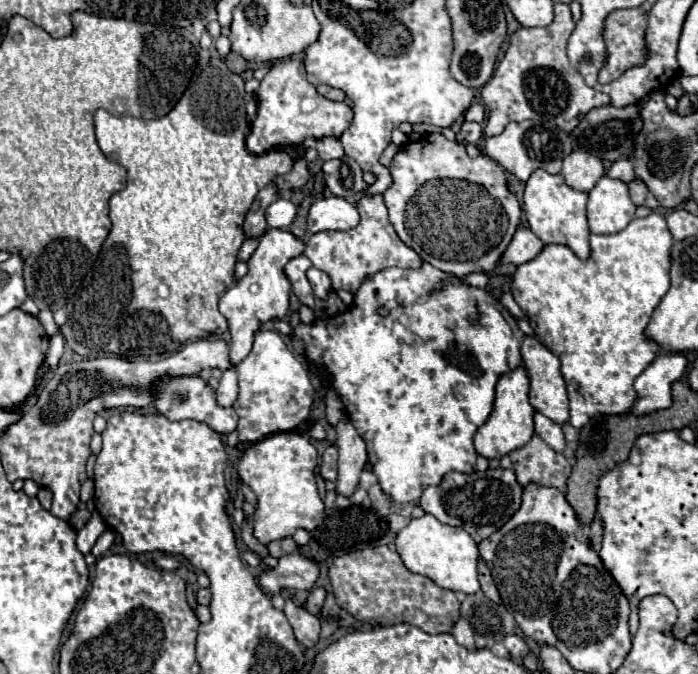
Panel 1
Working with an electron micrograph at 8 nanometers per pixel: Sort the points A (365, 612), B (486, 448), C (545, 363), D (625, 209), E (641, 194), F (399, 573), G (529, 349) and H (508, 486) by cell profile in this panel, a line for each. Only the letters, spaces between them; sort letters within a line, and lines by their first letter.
A F
B
C G
D
E
H

